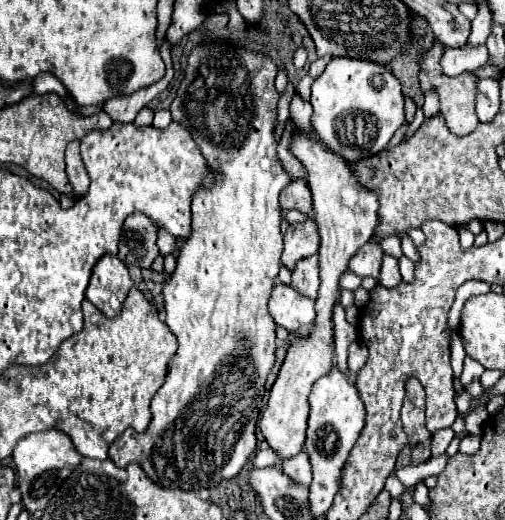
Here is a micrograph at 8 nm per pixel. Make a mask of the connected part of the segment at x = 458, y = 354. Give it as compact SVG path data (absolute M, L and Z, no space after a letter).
M454 330L454 334L452 334L450 344L452 344L452 370L454 370L454 380L456 380L456 378L460 376L460 372L462 372L462 362L464 362L464 358L466 358L466 354L464 354L464 350L462 350L462 342L460 342L456 330Z

